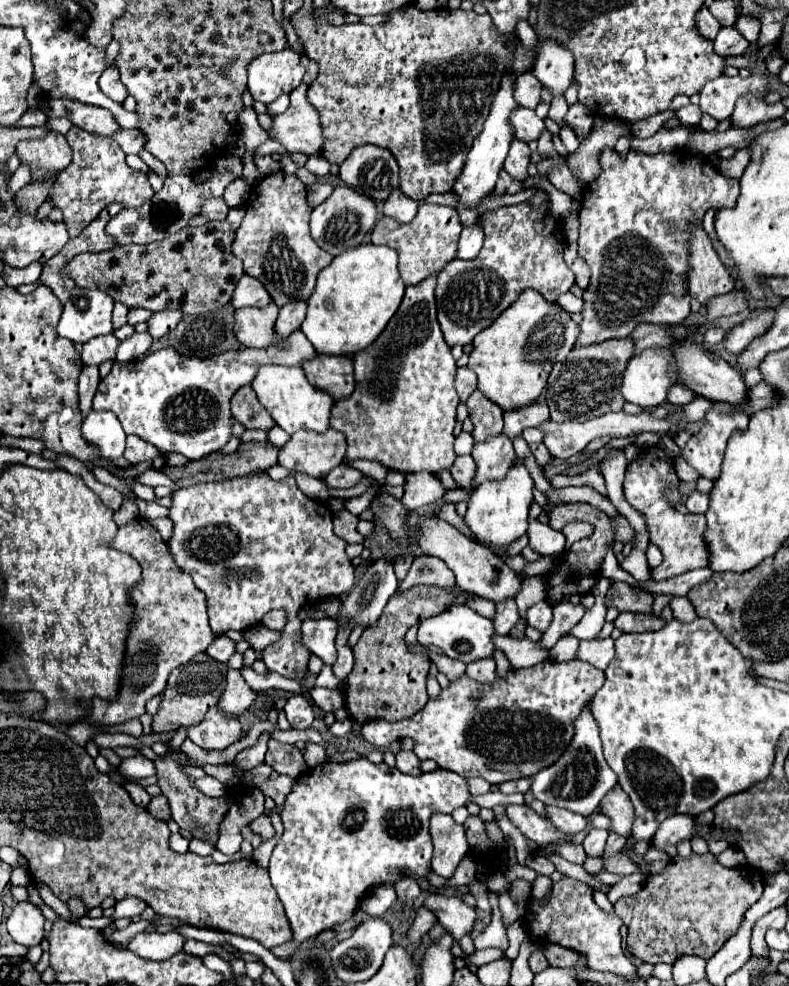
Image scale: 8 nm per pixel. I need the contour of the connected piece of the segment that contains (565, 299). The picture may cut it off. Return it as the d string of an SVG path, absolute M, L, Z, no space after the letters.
M571 292L561 294L561 296L555 300L555 304L557 304L559 308L563 308L565 312L569 312L569 314L577 314L577 312L581 312L581 308L583 308L583 300L577 298L577 296L573 296Z

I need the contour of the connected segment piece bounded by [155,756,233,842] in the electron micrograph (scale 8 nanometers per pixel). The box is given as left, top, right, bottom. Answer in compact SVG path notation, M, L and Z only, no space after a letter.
M159 758L155 760L155 768L157 768L157 784L161 788L161 794L169 800L169 808L171 808L171 818L179 824L179 828L189 830L195 838L199 840L209 840L209 842L217 842L219 836L219 824L223 820L223 816L227 814L233 798L231 796L221 796L221 798L209 798L205 796L197 786L195 786L195 778L187 776L185 772L181 772L181 762L167 758Z

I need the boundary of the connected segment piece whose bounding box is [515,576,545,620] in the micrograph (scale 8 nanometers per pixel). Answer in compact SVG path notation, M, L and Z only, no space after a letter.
M543 576L525 578L523 586L521 586L521 590L515 598L517 608L519 608L519 616L525 620L525 610L531 608L539 600L545 600L545 580L543 580Z

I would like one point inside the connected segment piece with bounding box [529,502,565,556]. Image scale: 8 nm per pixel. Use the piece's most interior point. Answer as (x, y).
(541, 538)

